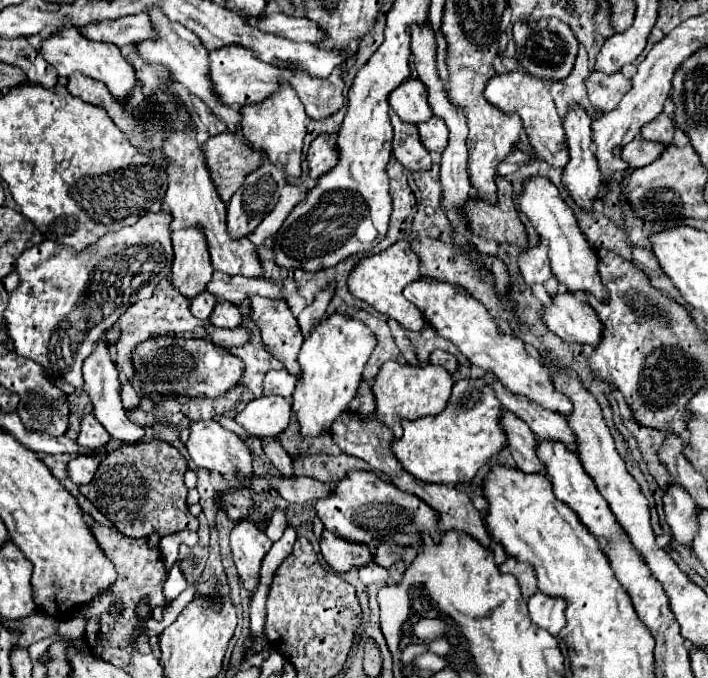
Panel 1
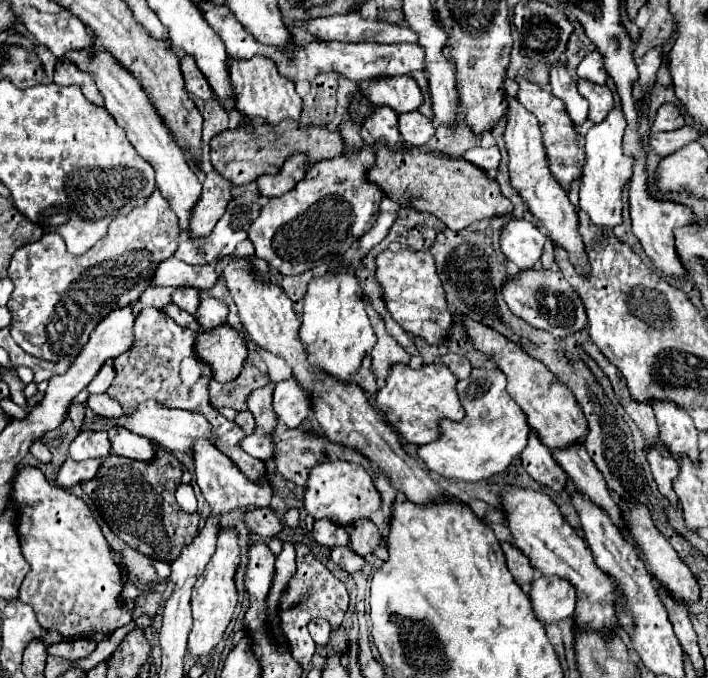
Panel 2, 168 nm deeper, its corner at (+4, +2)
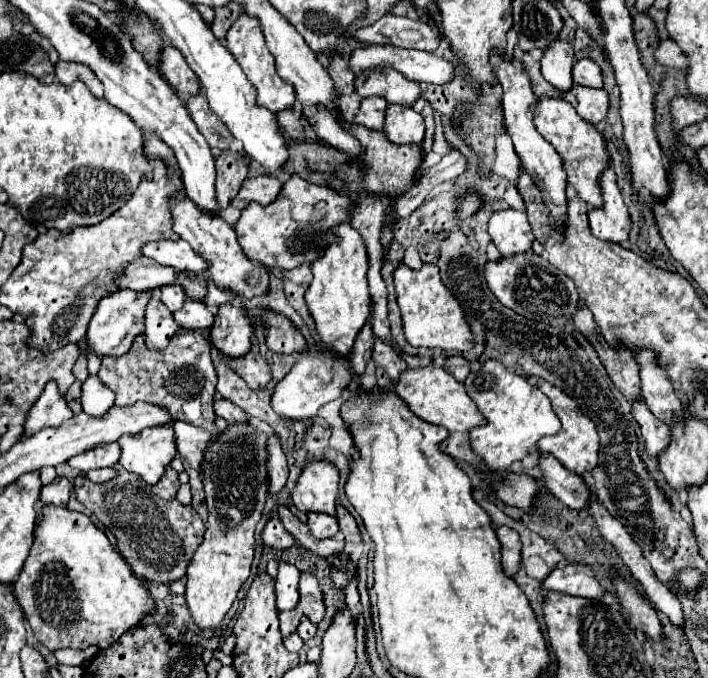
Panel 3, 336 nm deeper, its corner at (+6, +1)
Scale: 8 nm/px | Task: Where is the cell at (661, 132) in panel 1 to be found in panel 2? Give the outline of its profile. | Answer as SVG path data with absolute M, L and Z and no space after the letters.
M662 104L660 110L656 112L654 124L652 124L652 132L668 132L668 130L676 130L682 128L684 122L684 114L680 112L678 106L674 104Z

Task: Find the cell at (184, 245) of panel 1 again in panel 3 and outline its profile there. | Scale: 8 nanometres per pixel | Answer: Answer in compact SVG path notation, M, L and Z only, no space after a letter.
M224 151L216 159L216 201L220 209L226 209L238 195L242 181L248 177L248 163L244 155L236 151Z

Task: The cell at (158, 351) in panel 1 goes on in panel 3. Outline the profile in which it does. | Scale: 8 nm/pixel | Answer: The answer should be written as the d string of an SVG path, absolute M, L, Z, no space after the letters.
M222 305L210 329L210 345L218 353L238 359L250 351L252 323L238 305Z

